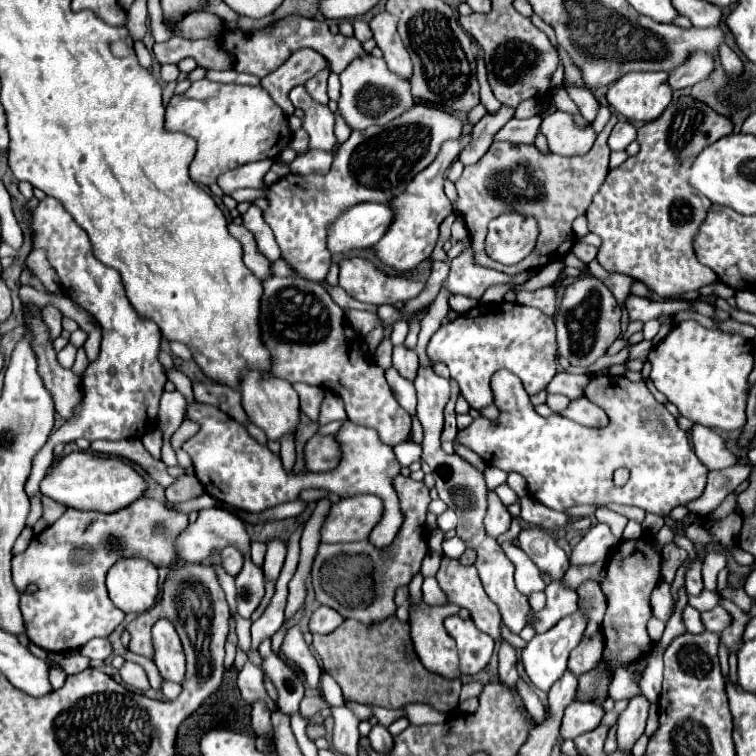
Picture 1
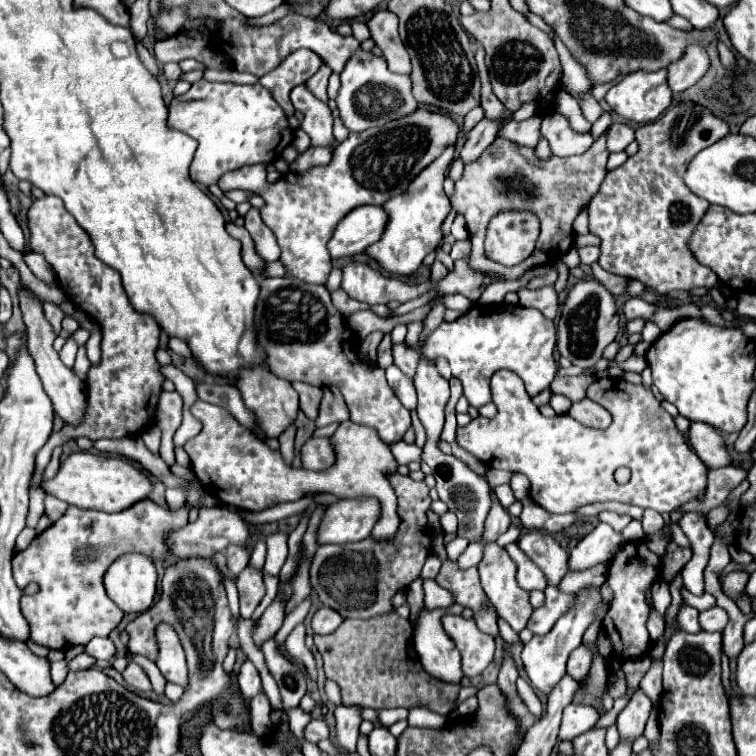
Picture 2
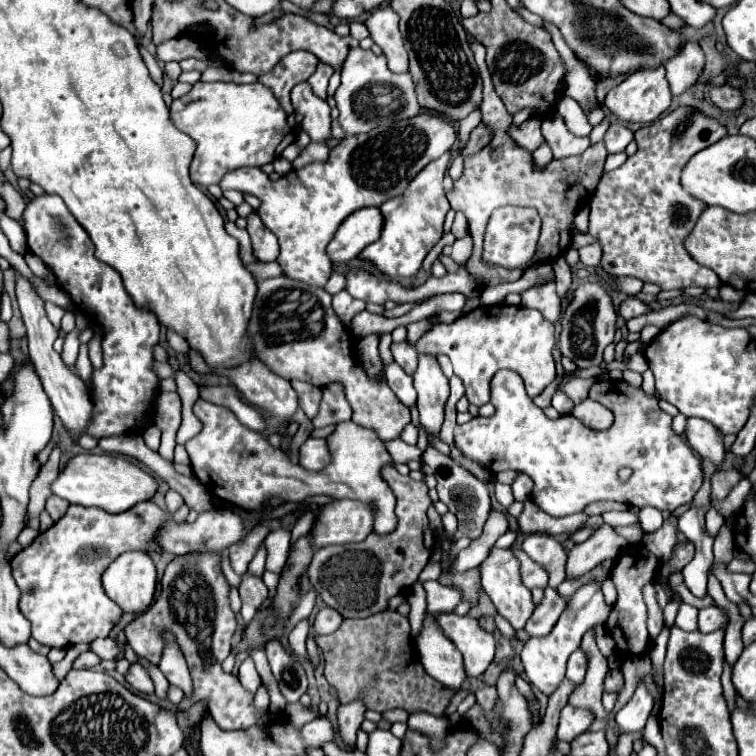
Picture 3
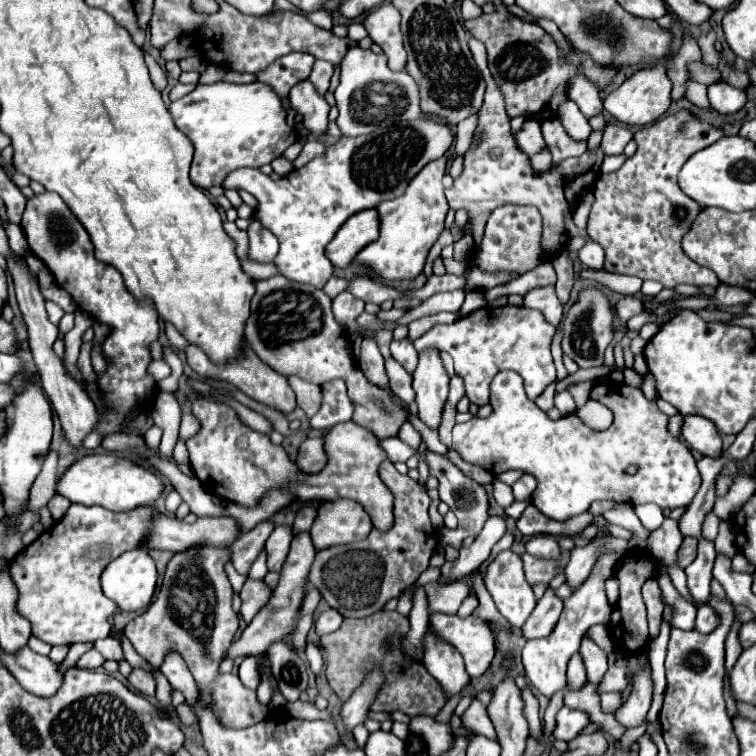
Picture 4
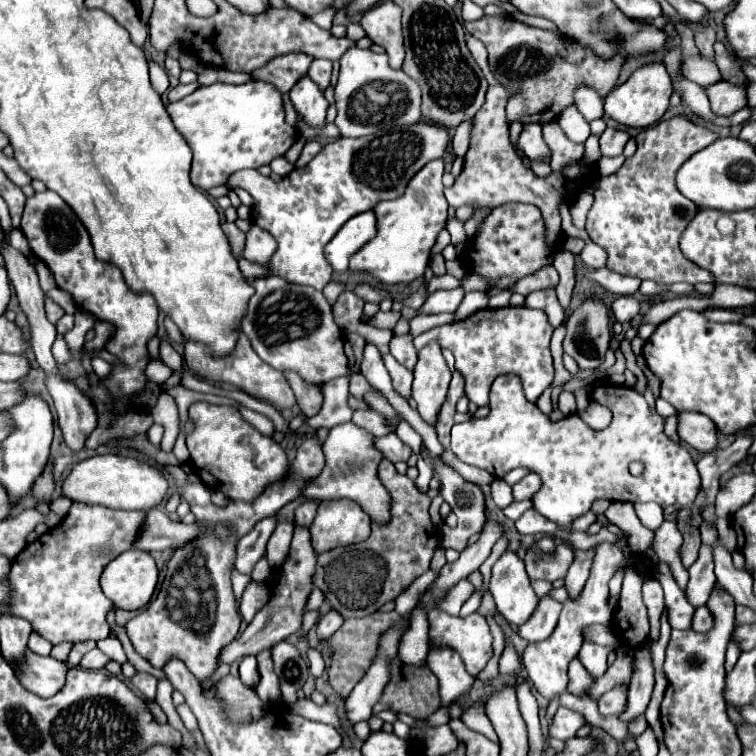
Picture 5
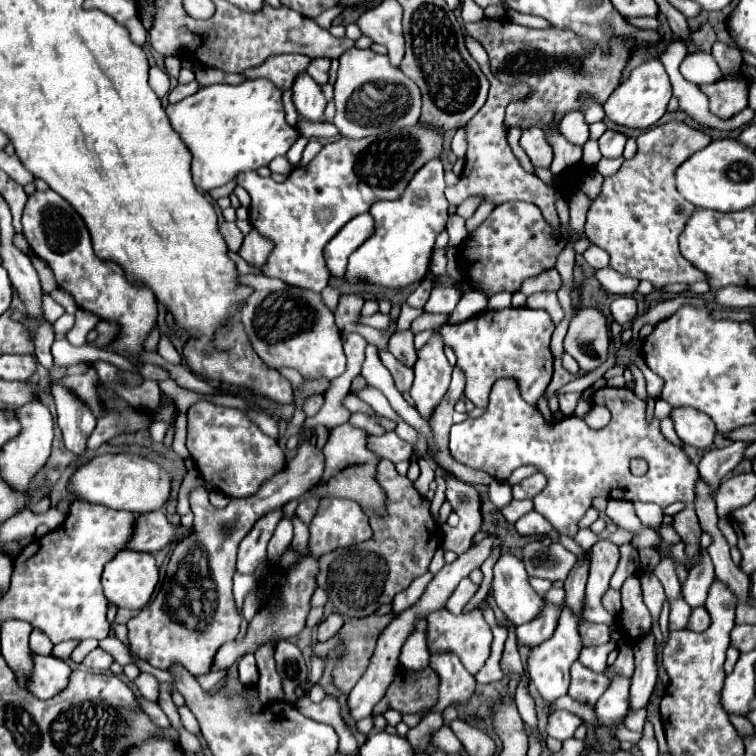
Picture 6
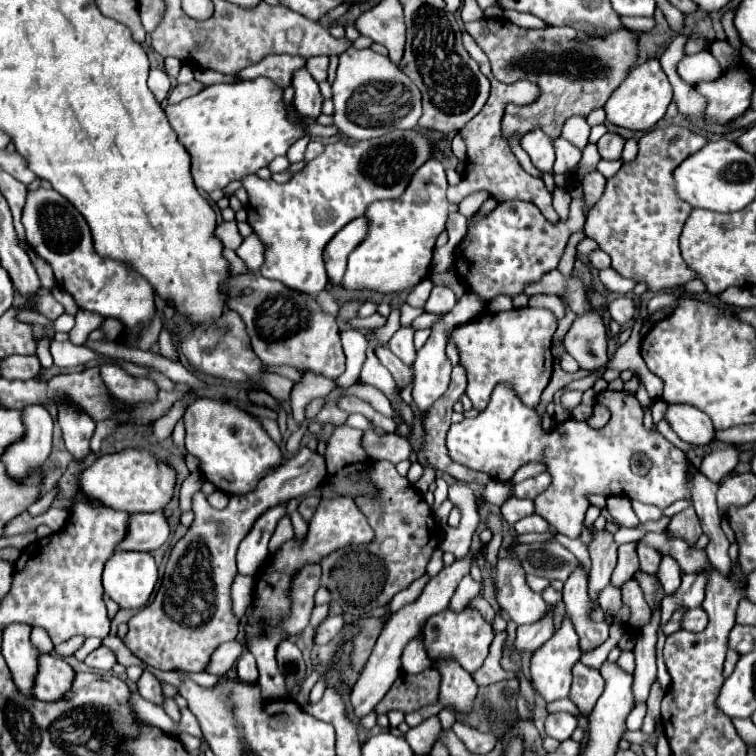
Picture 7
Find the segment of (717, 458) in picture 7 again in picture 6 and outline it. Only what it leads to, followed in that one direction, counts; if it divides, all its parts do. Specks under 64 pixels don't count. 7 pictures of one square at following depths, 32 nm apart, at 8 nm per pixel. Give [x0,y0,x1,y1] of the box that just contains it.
[698,442,748,488]

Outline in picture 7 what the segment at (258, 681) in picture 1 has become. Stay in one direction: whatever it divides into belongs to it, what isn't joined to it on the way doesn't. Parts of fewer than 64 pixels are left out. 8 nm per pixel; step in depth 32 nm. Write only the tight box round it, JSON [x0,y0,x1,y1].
[236,652,258,682]

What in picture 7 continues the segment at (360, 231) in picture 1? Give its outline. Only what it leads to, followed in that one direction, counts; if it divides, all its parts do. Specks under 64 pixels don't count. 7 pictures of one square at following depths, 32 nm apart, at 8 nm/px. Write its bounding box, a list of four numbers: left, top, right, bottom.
[324,216,368,286]

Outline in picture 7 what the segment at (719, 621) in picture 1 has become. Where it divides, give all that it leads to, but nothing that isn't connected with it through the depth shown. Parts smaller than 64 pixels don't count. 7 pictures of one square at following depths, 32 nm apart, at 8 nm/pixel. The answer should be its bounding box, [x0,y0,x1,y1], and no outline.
[682,608,708,632]

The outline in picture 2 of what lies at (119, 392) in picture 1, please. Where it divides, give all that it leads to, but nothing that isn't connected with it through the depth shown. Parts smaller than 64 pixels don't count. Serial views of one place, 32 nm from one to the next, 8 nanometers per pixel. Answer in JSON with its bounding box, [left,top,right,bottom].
[26,196,164,484]

